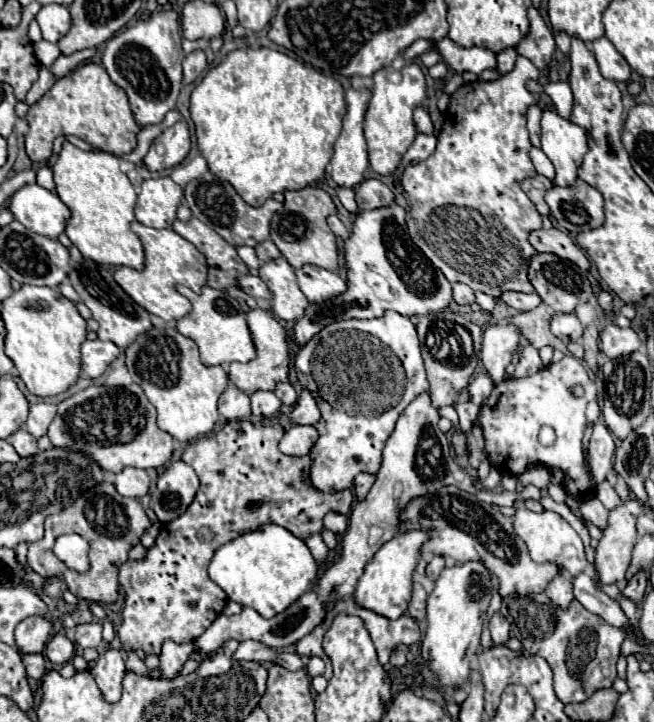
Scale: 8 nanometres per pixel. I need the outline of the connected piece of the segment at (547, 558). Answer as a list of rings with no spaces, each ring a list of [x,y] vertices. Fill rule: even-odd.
[[[519,507],[517,513],[513,515],[513,527],[515,533],[525,541],[531,559],[537,563],[555,563],[561,569],[561,573],[569,577],[579,575],[589,565],[581,537],[561,515],[547,509],[541,513],[533,513],[527,507]]]

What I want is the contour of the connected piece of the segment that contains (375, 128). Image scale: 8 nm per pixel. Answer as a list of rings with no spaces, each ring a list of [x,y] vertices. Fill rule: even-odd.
[[[417,63],[405,65],[401,69],[401,81],[399,83],[389,83],[385,75],[389,69],[379,69],[373,75],[373,85],[369,87],[371,99],[365,111],[365,121],[363,121],[363,133],[367,141],[367,153],[369,153],[369,165],[377,175],[393,175],[401,163],[401,157],[405,155],[407,147],[415,139],[417,131],[413,125],[413,109],[421,105],[427,97],[427,85],[425,85],[425,75],[419,69]]]

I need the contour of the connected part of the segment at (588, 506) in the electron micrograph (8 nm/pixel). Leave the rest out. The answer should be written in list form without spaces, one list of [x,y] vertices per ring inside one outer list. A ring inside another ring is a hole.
[[[591,497],[591,499],[585,499],[581,503],[581,515],[583,519],[591,521],[593,525],[597,525],[599,529],[605,529],[605,523],[607,523],[607,509],[601,505],[601,501],[597,497]]]

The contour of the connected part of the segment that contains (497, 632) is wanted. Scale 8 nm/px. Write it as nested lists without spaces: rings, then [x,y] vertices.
[[[493,613],[493,617],[489,619],[489,631],[493,637],[495,645],[505,645],[509,639],[509,623],[501,613]]]

